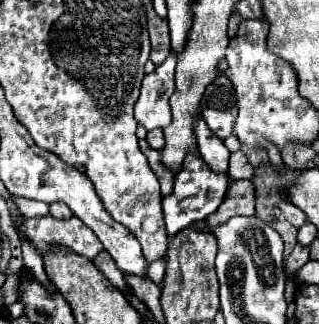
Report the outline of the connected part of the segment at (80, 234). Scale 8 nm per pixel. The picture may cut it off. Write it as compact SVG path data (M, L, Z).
M52 215L26 219L20 229L34 243L38 253L44 253L50 243L70 247L74 253L84 255L88 259L94 259L102 251L102 243L94 235L94 231L86 227L78 217L62 221L54 219Z

